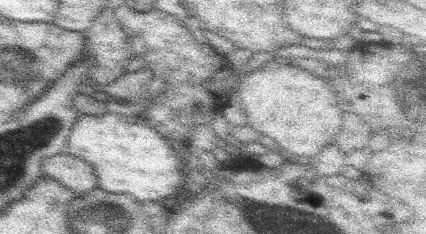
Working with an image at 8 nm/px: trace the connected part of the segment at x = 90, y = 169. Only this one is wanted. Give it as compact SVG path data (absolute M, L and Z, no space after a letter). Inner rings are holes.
M68 151L46 157L42 161L42 170L71 189L75 197L83 197L99 185L95 166Z

